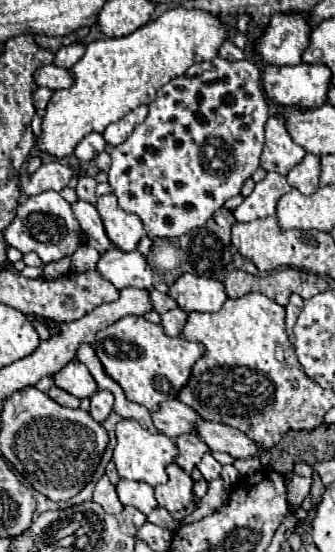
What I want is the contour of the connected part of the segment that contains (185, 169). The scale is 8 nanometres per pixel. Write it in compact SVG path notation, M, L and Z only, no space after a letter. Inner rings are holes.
M216 56L208 62L200 62L200 64L194 64L190 66L190 70L180 76L180 78L174 78L170 80L166 86L162 86L158 92L156 92L156 100L148 106L148 116L146 120L134 128L134 132L118 146L112 148L110 152L110 158L112 158L112 164L110 164L110 170L108 170L108 184L112 186L112 194L116 194L118 198L118 206L130 214L136 214L142 224L144 224L144 230L146 230L146 236L148 238L176 238L176 236L182 236L186 232L190 232L192 228L200 228L204 226L216 210L222 208L222 204L240 194L240 188L242 184L258 170L260 166L260 154L262 154L262 146L264 146L264 124L270 116L270 106L268 106L268 100L264 96L264 90L262 90L262 84L260 84L260 70L250 62L250 60L242 60L242 62L226 62L224 58ZM218 160L218 166L212 168L212 162Z

